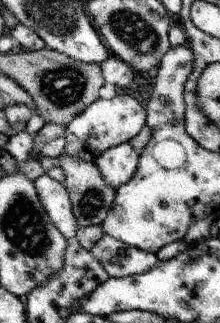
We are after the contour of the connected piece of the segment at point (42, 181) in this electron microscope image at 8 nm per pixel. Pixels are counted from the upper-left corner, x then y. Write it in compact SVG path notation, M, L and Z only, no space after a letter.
M48 175L38 177L34 185L39 200L55 223L56 229L59 229L66 238L74 237L78 231L79 221L76 221L74 203L70 200L67 186Z

